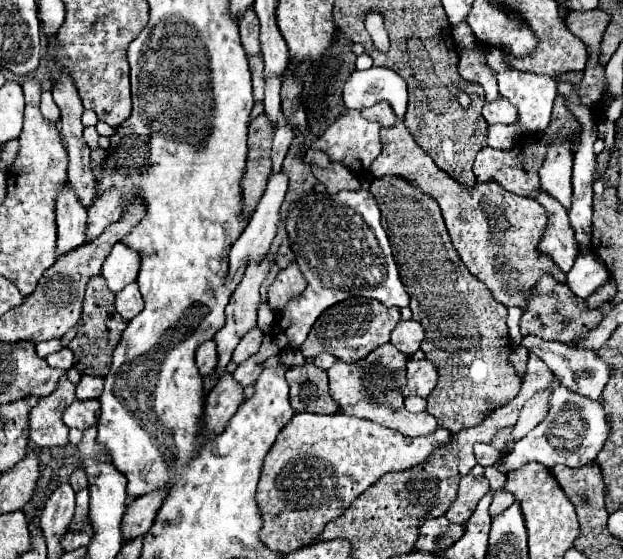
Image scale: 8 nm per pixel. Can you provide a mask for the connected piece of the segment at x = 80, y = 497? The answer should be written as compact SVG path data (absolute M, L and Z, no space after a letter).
M83 490L83 492L79 492L79 494L77 494L77 508L75 508L75 518L73 518L71 526L69 526L69 530L73 530L73 528L75 528L75 524L83 522L83 520L85 520L85 516L87 516L87 512L89 512L89 494Z

